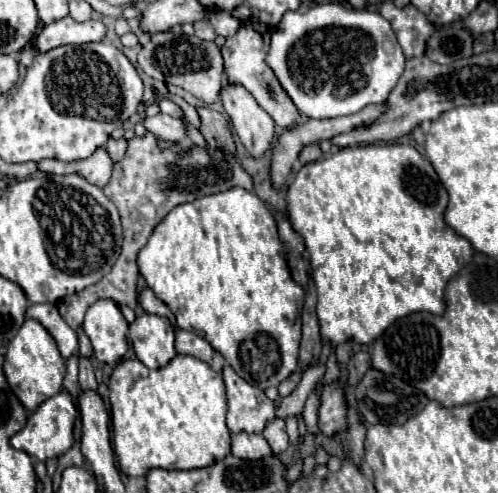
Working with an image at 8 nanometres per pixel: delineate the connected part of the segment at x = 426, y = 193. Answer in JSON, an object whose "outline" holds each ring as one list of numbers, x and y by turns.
{"outline":[[371,144,371,146,347,146,347,148,339,148,333,154,325,156,323,160,315,160,309,162,305,166,299,168,299,172,295,174,293,182,289,184,287,190,287,200,289,200,289,218,291,224,301,232,303,240,305,240,305,254,307,260,311,264,311,278,317,286,317,318,319,318,319,326,321,326,321,336,327,338,331,342,332,353,326,362,326,371,324,373,324,384,330,384,341,378,339,367,336,363,335,346,351,340,357,344,371,344,391,322,395,322,397,318,403,318,411,312,433,312,433,314,441,314,445,310,445,302,443,302,443,290,445,284,463,268,465,264,465,256,473,254,473,248,469,244,469,240,465,240,463,236,459,236,451,226,445,224,443,220,443,212,447,206,447,192,441,186,431,162,419,154,419,150,411,144]]}

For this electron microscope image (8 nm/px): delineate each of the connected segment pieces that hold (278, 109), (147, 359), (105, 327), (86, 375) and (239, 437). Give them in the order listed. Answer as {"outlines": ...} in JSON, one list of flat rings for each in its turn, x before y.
{"outlines":[[[253,22,253,24,243,24,239,28,239,32,235,36,231,36,223,48,223,60,225,60,225,72,229,76,229,82,239,82,243,84,247,90,251,90,251,94,255,96,255,100,263,106,263,110,281,126,281,128,289,128,293,124,299,122,299,112,295,108,295,104,291,102,291,98,287,98,287,94,283,92,283,88,279,86,273,70,265,64,265,54,267,54,267,46,269,46,269,28]],[[137,316,129,326,129,340,137,358,149,368,161,368,177,356,175,326,165,316]],[[113,300,95,302,95,306,85,314,83,330,91,340,97,362,115,366,127,356,127,322]],[[79,356,79,386,83,386,83,390,87,390,87,388,95,390,97,388,91,360,85,356]],[[233,434,231,436,231,454,243,460,261,460,271,456,271,448,261,434]]]}

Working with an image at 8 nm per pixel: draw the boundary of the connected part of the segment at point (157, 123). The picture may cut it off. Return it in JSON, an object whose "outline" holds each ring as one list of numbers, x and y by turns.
{"outline":[[157,114,157,116,145,118,143,124,157,138,163,138,163,140,169,140,169,142,179,142,179,140,185,138,185,126,183,126,183,122,177,120,177,118,167,116,167,114]]}

